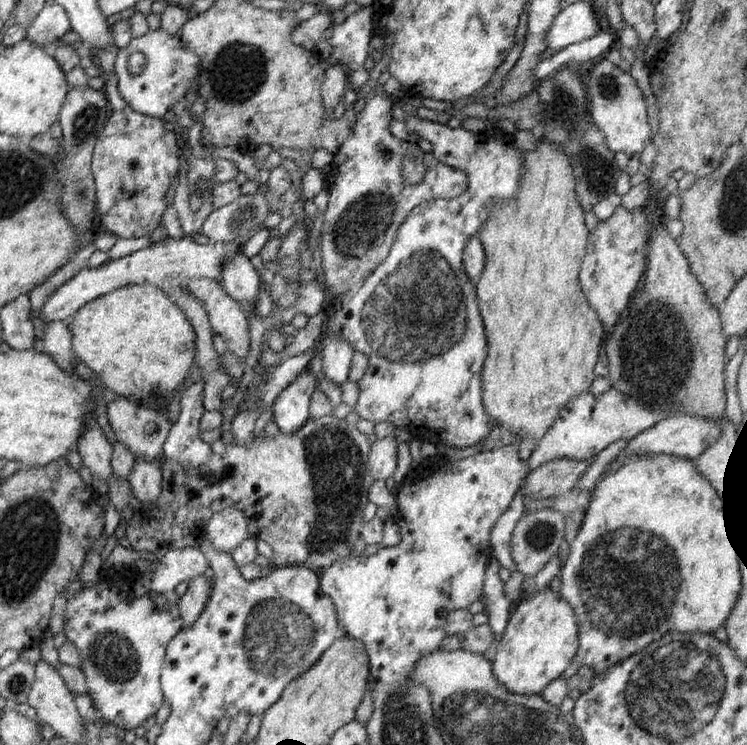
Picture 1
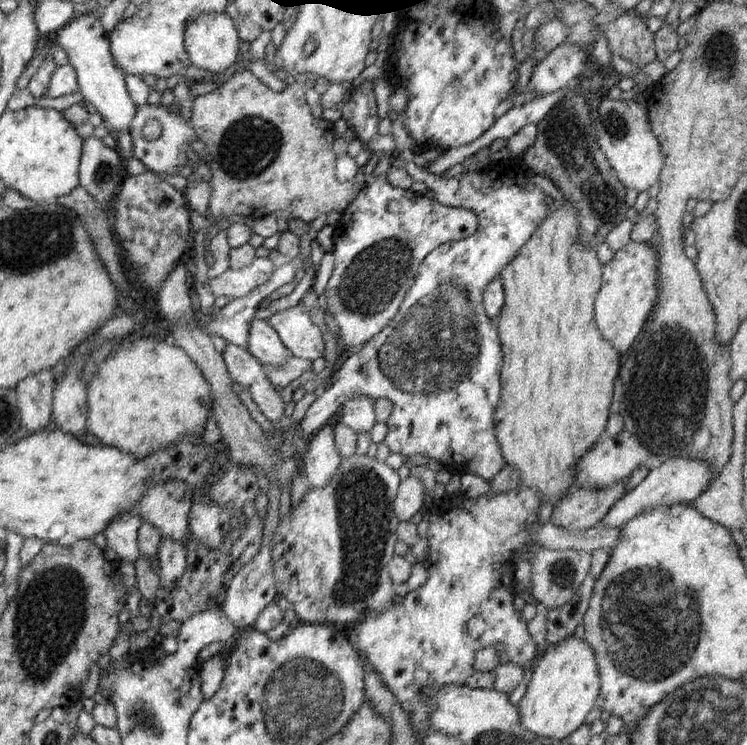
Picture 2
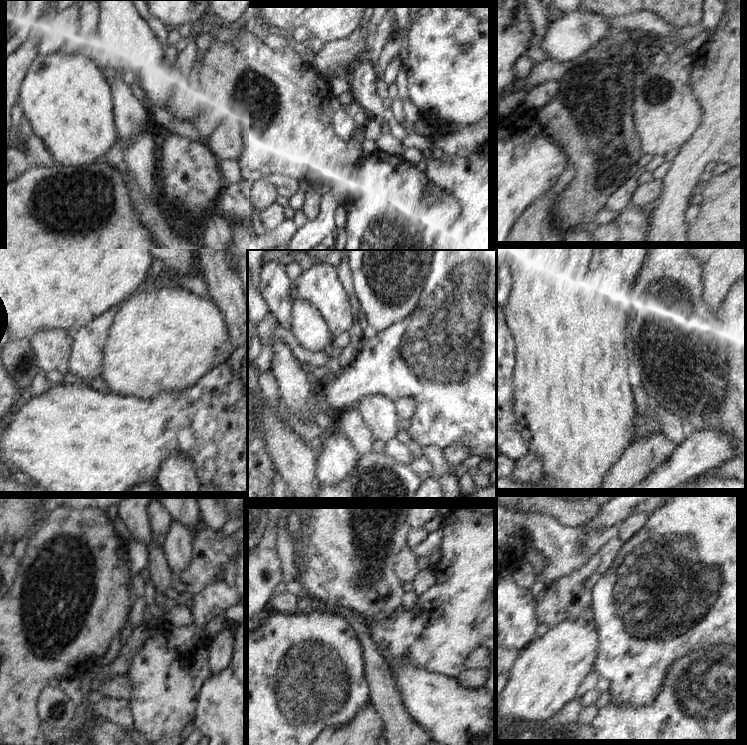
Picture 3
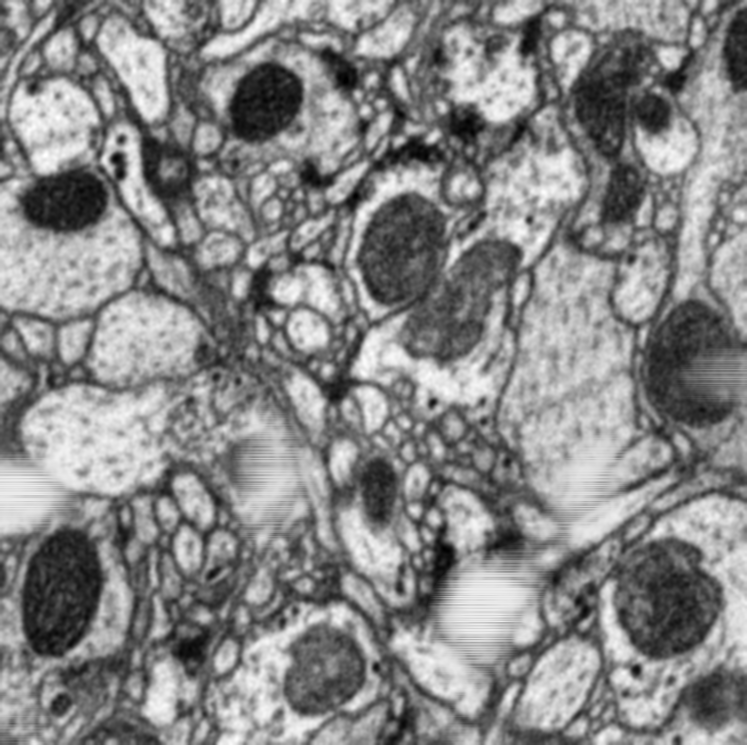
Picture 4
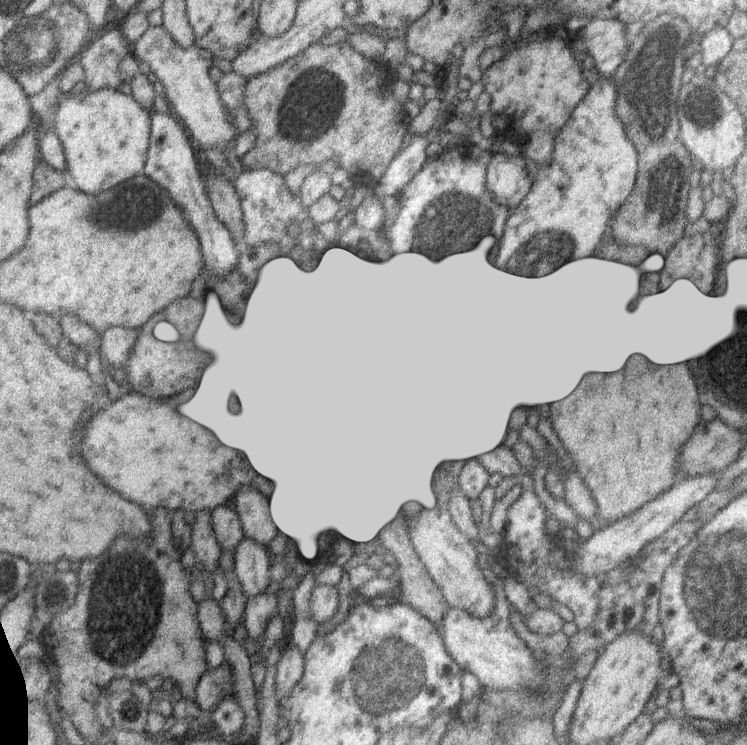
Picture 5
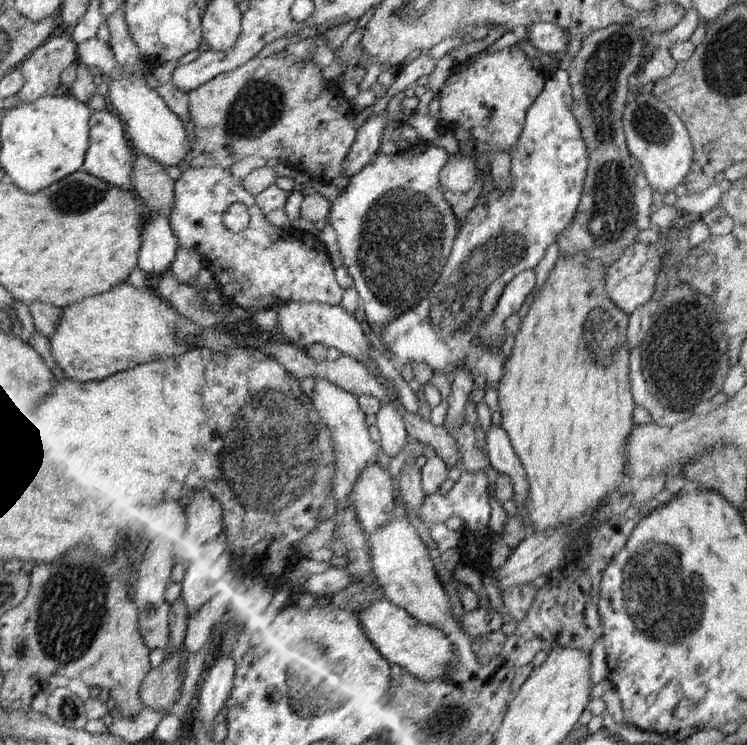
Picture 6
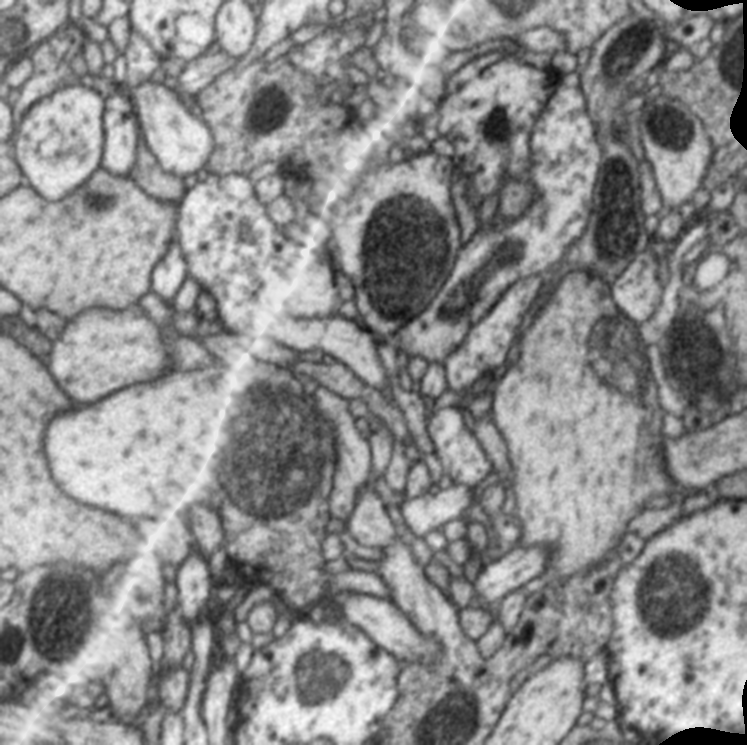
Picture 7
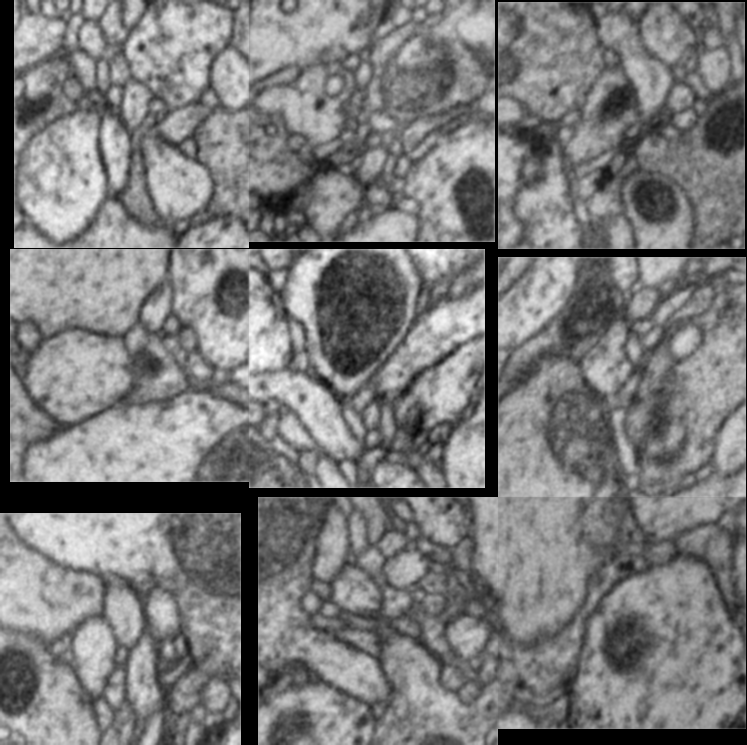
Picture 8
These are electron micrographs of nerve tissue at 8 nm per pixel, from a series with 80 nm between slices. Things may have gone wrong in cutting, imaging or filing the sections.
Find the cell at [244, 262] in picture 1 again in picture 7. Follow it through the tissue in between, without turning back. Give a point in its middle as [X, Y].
[342, 340]

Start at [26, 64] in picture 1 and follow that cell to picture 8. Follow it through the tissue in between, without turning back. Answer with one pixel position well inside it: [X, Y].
[63, 181]

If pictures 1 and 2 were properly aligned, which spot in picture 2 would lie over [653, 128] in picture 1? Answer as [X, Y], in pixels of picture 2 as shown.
[659, 157]

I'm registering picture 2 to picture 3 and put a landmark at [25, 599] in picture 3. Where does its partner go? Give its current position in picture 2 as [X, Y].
[16, 631]

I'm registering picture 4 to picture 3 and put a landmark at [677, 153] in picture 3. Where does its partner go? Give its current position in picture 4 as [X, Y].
[682, 173]

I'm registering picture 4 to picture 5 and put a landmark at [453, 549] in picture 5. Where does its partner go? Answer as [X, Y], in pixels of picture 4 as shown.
[392, 552]

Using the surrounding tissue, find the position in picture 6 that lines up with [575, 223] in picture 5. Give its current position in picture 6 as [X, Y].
[524, 223]

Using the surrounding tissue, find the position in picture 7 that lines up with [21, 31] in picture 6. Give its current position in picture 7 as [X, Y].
[33, 18]

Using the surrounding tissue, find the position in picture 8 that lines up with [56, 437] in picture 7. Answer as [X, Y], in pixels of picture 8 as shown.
[28, 453]

